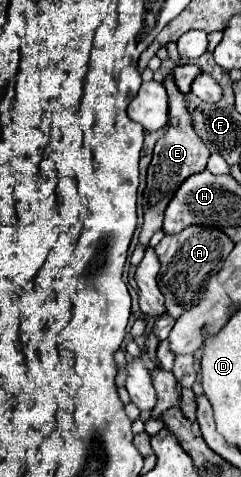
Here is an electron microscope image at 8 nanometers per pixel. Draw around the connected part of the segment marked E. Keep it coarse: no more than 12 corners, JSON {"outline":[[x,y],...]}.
{"outline":[[165,76],[169,124],[155,144],[139,242],[161,230],[173,192],[203,172],[209,150],[185,96]]}

